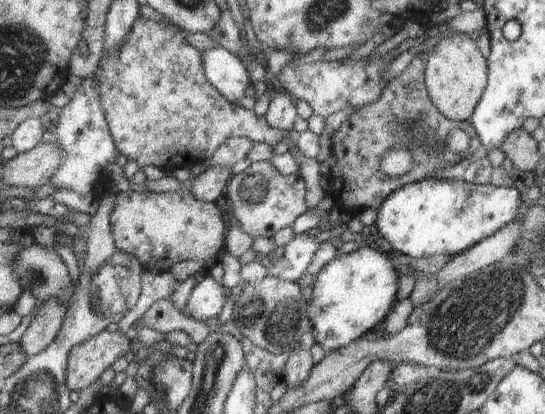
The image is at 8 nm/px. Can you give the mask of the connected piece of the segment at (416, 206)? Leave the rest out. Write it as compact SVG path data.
M425 178L392 191L384 199L375 225L392 249L413 258L453 256L491 237L517 216L521 205L515 187L470 184L464 180Z

